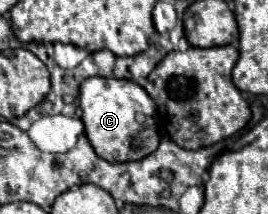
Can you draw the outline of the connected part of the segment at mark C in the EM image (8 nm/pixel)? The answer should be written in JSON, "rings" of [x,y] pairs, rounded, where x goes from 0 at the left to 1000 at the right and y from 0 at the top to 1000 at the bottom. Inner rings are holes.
{"rings":[[[347,355],[310,374],[295,477],[302,477],[302,561],[317,579],[317,626],[362,729],[392,738],[399,757],[526,748],[593,682],[593,626],[578,570],[586,505],[578,477],[519,393],[489,374]],[[504,636],[526,636],[541,654],[534,701],[496,692]]]}

